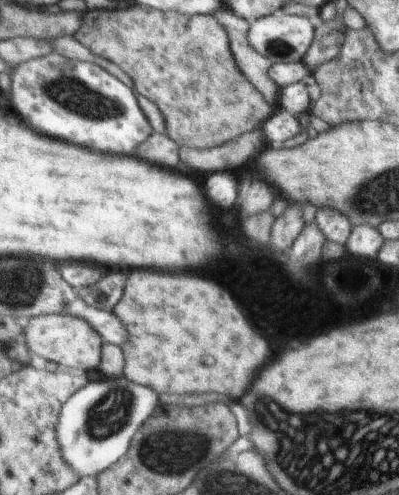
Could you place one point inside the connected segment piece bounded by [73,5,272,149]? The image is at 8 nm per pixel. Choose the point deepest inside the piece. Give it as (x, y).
(168, 55)

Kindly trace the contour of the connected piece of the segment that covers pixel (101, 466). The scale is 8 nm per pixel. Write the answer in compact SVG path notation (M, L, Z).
M125 377L88 382L64 405L57 423L56 440L62 460L78 478L98 477L123 460L136 430L155 413L160 398L154 390Z

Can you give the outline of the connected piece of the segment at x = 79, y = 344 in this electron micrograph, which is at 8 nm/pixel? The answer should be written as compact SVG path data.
M68 314L37 315L24 326L23 342L31 353L81 372L97 369L100 365L103 341L102 335L89 322Z

